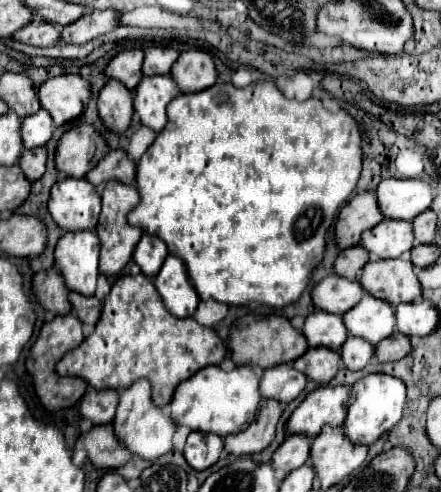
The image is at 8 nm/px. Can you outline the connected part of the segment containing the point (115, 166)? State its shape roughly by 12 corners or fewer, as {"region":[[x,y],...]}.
{"region":[[110,150],[88,174],[100,186],[108,180],[132,186],[136,164],[124,150]]}

